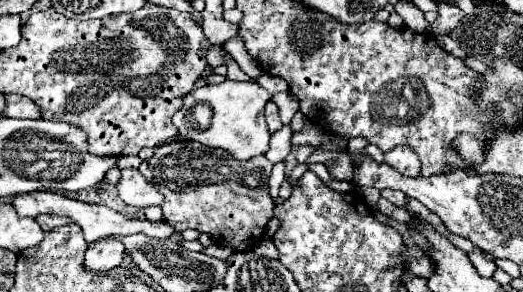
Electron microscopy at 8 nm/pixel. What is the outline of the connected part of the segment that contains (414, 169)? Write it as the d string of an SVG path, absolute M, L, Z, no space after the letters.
M394 148L384 154L384 162L402 176L420 176L420 160L410 148Z

